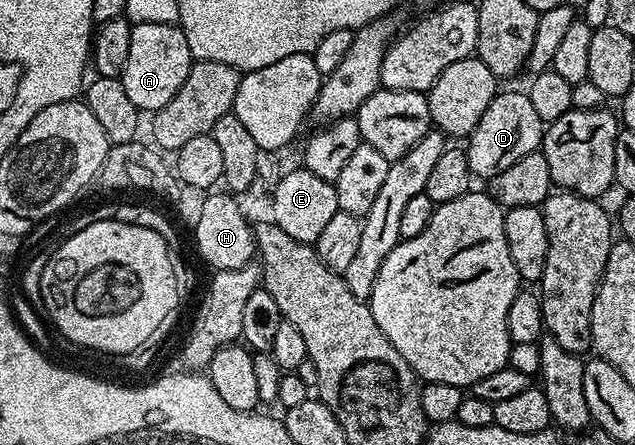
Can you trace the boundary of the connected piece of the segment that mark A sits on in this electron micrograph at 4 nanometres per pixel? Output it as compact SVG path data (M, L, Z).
M178 24L132 25L129 35L129 59L125 59L121 80L129 99L140 111L154 111L165 107L165 103L169 103L169 99L173 99L173 95L181 91L181 83L189 79L192 64L189 43Z

